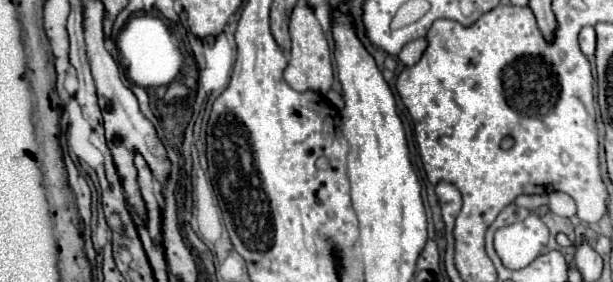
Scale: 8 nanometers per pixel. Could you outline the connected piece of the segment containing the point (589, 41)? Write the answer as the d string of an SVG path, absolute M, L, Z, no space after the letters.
M585 26L579 32L579 46L581 46L581 52L585 56L593 56L595 54L595 30L593 30L593 26Z

